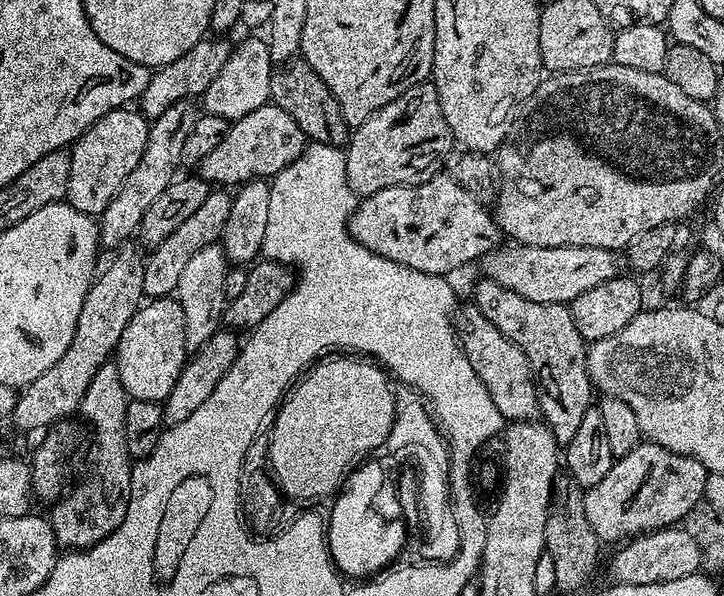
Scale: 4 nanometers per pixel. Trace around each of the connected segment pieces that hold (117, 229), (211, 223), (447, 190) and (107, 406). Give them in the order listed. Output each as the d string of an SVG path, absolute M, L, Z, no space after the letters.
M179 100L157 120L149 123L146 150L142 150L138 166L130 170L126 182L118 186L118 194L110 198L110 206L106 206L106 210L98 218L101 249L116 250L129 239L127 236L135 237L139 233L142 218L146 218L146 210L150 210L150 205L154 203L154 198L158 198L158 194L162 194L172 184L177 175L176 168L181 167L180 159L186 134L194 130L194 122L198 115L198 108L194 105L192 100Z
M209 191L206 202L202 202L202 206L198 206L198 210L194 210L194 214L190 214L190 218L186 218L186 222L178 225L174 234L162 238L162 242L149 251L152 253L147 253L144 262L145 297L172 296L178 286L178 277L182 275L182 269L189 264L190 258L194 258L194 254L198 254L198 250L202 250L202 246L215 244L223 237L226 214L230 214L230 206L232 205L232 196L224 192L227 191Z
M437 174L424 184L403 184L390 186L386 190L378 190L378 194L363 197L357 203L356 210L348 220L348 233L359 244L366 246L374 254L386 258L390 262L398 262L410 270L418 270L422 274L447 277L448 272L460 268L463 264L475 265L488 252L493 252L501 243L502 233L496 225L493 213L488 212L483 203L470 194L470 190L462 190L453 176Z
M112 362L103 364L86 388L78 412L92 427L92 465L73 492L71 489L51 505L50 523L61 549L79 550L102 542L102 538L118 530L122 518L126 516L134 463L126 446L126 406L129 399L128 391L122 386L122 378L118 378L118 370Z

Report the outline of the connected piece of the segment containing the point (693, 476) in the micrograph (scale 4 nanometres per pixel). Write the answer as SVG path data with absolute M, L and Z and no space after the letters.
M641 442L625 456L613 459L606 478L584 492L586 518L605 545L679 525L680 519L690 515L696 503L704 500L708 474L702 462L694 458L674 454L651 442Z

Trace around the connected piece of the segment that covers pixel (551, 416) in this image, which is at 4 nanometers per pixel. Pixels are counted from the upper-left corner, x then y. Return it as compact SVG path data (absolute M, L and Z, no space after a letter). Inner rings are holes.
M487 278L481 279L476 288L474 303L506 338L513 340L526 354L538 389L538 412L543 423L554 434L556 443L566 446L574 438L586 410L593 407L594 385L588 376L588 350L578 326L574 326L572 310L566 304L530 302L522 294L514 294L506 286ZM544 415L544 416L543 416Z

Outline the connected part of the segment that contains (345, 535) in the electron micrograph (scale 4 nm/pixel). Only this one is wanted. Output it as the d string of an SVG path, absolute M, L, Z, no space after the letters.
M376 458L365 459L348 473L333 499L335 502L326 518L328 552L337 571L345 577L364 580L377 575L390 566L388 564L401 552L406 542L408 527L404 520L390 520L375 509L385 480L384 468Z

